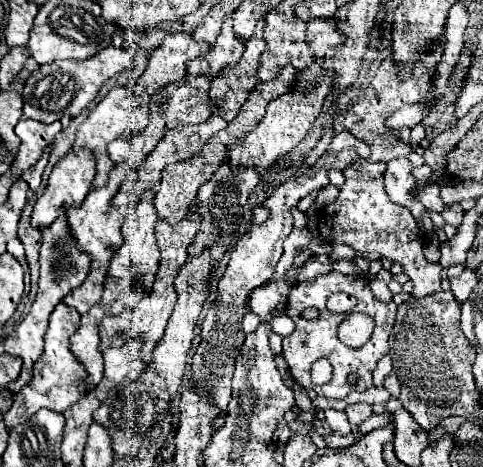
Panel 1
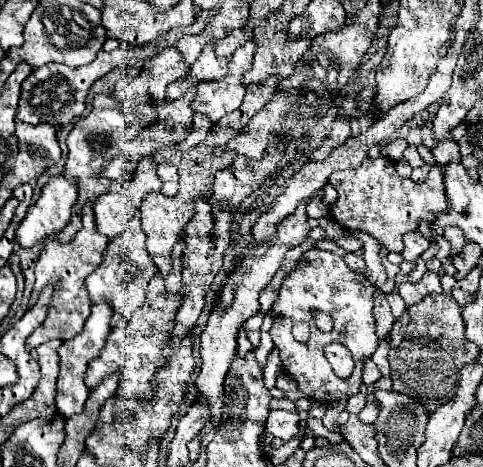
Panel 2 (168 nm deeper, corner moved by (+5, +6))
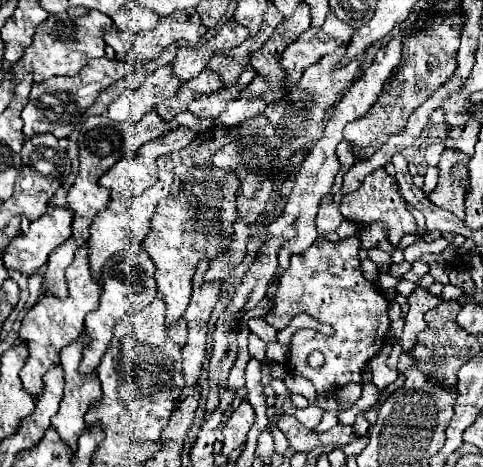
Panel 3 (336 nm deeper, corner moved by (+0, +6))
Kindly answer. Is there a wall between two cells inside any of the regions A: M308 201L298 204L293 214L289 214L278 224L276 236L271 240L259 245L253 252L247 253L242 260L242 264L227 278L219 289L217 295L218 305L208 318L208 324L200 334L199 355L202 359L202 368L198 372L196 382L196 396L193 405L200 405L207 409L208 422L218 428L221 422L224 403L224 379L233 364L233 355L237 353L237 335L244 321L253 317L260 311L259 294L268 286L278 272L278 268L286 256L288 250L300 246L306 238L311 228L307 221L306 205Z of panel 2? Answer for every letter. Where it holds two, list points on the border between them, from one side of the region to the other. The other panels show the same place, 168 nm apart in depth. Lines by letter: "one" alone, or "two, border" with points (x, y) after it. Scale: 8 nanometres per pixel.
A: one

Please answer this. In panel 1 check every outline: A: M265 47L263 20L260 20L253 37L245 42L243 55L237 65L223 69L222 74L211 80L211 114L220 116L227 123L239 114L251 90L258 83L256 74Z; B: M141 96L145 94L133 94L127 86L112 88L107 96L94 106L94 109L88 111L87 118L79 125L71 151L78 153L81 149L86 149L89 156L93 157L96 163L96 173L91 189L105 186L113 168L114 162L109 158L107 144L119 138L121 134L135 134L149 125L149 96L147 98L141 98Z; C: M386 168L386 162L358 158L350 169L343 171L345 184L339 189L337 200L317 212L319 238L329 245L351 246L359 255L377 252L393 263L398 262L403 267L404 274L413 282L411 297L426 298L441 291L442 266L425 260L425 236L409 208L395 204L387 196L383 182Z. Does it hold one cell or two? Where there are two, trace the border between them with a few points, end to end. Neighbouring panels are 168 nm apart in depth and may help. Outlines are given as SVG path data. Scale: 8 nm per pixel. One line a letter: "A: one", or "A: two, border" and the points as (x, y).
A: one
B: one
C: one

